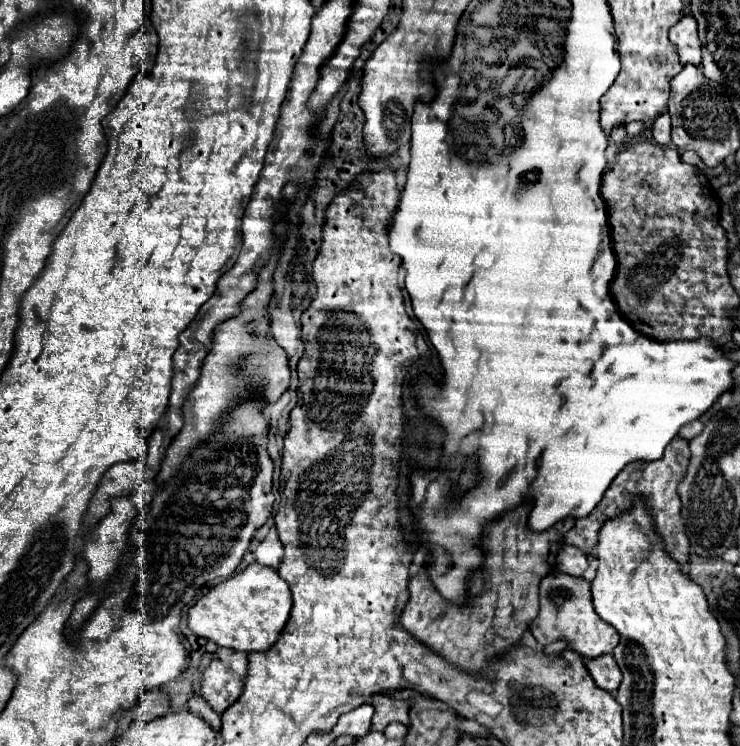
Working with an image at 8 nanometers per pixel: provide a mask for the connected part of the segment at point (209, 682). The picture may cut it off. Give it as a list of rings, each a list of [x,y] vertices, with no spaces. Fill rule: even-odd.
[[[219,658],[201,676],[201,686],[193,694],[201,696],[217,714],[223,714],[243,692],[243,678],[227,668]]]

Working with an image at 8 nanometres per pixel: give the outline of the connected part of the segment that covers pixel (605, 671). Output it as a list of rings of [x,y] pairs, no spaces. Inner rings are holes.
[[[611,654],[599,656],[599,658],[583,658],[589,674],[593,676],[595,684],[601,690],[607,690],[609,694],[615,694],[615,688],[619,688],[621,672],[619,666],[615,664],[615,658]]]

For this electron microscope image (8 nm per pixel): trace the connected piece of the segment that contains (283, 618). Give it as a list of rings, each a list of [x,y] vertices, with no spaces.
[[[253,562],[243,572],[213,586],[203,598],[189,608],[189,628],[215,642],[217,646],[237,652],[259,652],[271,648],[285,628],[291,610],[291,592],[275,568]]]

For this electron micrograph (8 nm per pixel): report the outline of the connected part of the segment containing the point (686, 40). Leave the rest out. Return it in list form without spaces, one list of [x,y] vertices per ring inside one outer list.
[[[683,16],[675,26],[671,26],[669,40],[673,46],[677,46],[681,64],[701,64],[701,44],[697,38],[697,24],[693,16]]]

